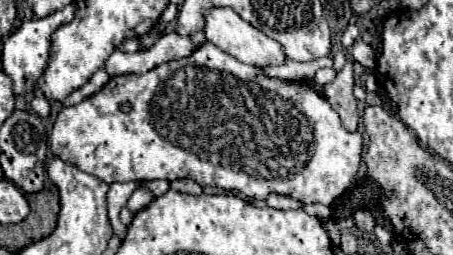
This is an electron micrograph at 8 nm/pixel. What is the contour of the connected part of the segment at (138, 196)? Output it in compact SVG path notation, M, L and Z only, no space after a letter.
M136 189L132 193L132 197L128 201L132 201L132 213L138 213L140 209L144 209L146 205L150 205L150 201L154 199L154 195L148 189Z

